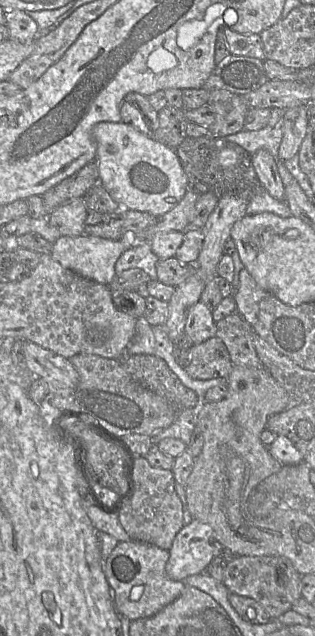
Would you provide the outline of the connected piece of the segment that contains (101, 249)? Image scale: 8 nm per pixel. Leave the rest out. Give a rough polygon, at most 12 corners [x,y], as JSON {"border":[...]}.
{"border":[[60,236],[50,255],[108,286],[132,239]]}

